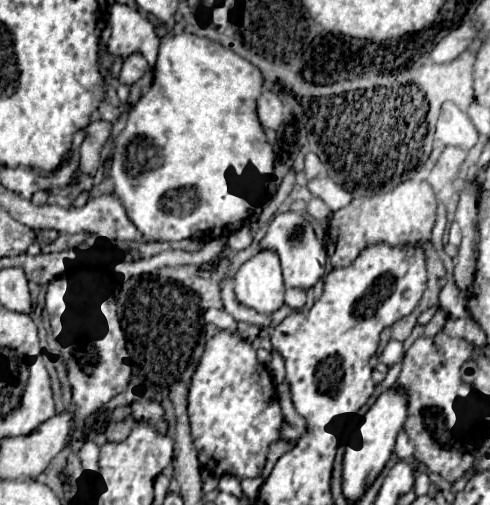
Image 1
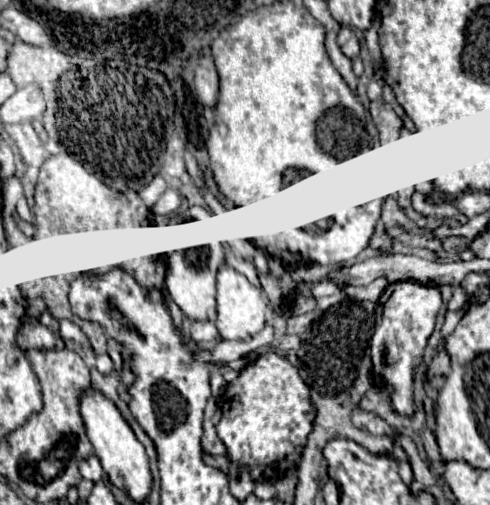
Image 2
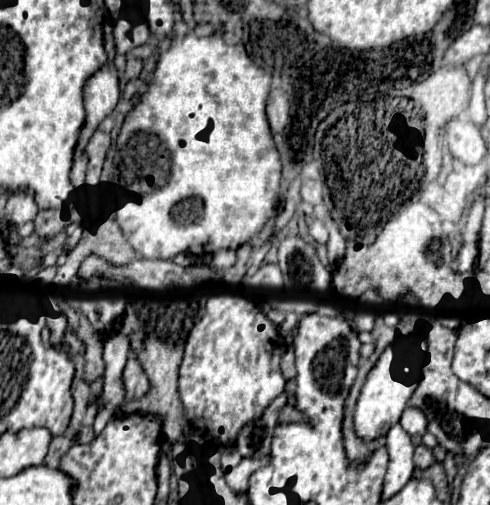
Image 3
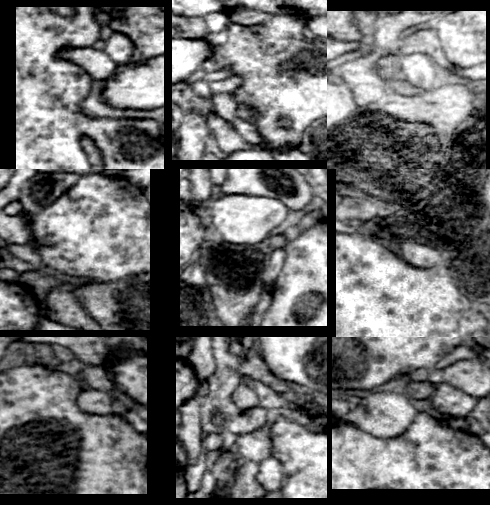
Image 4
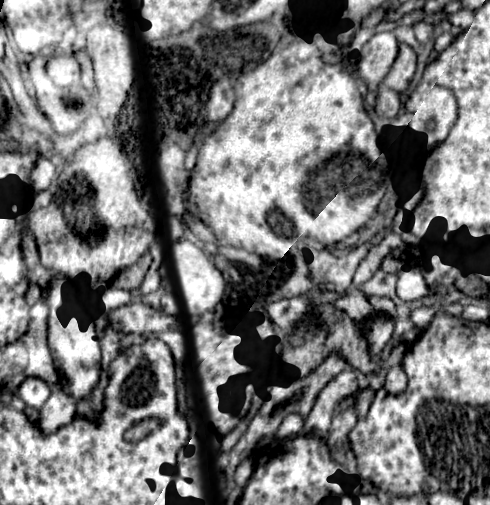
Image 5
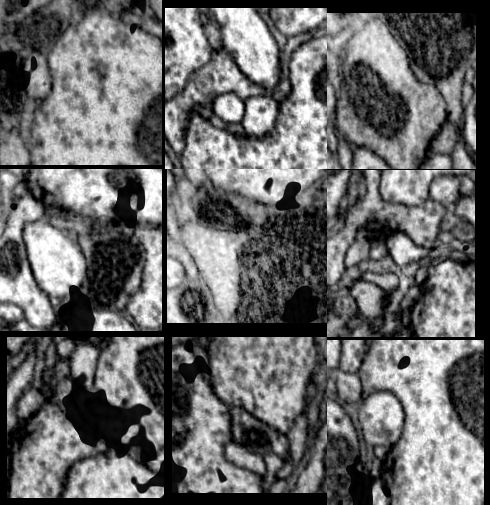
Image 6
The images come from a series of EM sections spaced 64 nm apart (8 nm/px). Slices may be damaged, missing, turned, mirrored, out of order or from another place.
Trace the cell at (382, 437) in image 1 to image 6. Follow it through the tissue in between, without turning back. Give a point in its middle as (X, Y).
(247, 37)

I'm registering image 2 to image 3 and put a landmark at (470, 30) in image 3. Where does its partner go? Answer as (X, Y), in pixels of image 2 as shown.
(13, 9)

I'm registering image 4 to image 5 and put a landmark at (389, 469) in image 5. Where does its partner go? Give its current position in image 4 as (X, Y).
(6, 397)

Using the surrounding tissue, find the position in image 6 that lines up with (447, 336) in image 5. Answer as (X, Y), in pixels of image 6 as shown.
(453, 289)

